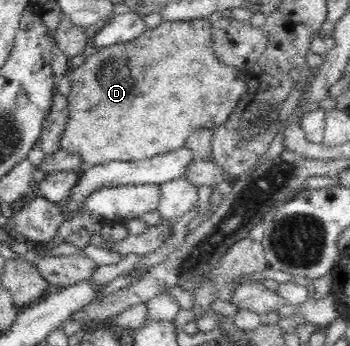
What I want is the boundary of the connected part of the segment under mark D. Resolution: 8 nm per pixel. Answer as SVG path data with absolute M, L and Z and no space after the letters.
M209 19L183 21L162 20L157 27L147 29L143 35L135 39L98 48L94 55L91 54L87 57L83 65L77 66L72 70L69 74L71 91L66 97L69 105L69 116L67 118L66 128L62 133L60 148L69 153L78 153L87 166L101 165L101 163L117 160L135 161L149 159L154 155L179 149L186 145L186 141L191 133L197 131L199 128L209 128L213 130L215 127L227 123L227 119L235 112L237 105L239 105L241 98L247 91L249 76L246 72L219 61L218 55L214 50L212 23L209 22Z

